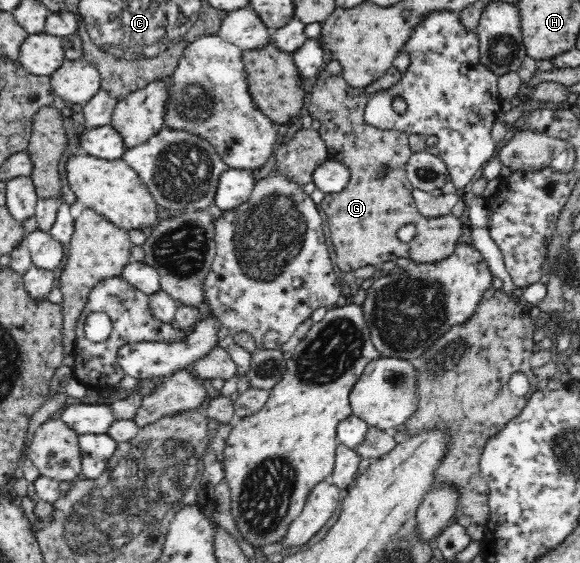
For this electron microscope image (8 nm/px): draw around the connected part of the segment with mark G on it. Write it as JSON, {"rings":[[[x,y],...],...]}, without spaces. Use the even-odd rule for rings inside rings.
{"rings":[[[332,59],[315,77],[317,82],[311,90],[307,111],[313,119],[321,121],[316,131],[327,147],[328,160],[346,166],[349,175],[340,193],[327,194],[319,203],[329,229],[335,264],[343,273],[367,264],[379,266],[382,262],[394,261],[399,257],[410,258],[415,263],[437,262],[453,252],[463,234],[459,219],[451,213],[440,218],[425,219],[415,209],[410,182],[401,174],[412,154],[409,134],[378,130],[364,124],[364,110],[371,95],[389,90],[399,83],[403,74],[393,65],[374,84],[351,88],[343,81],[340,62]],[[409,224],[413,224],[415,235],[408,242],[401,241],[397,232]]]}

